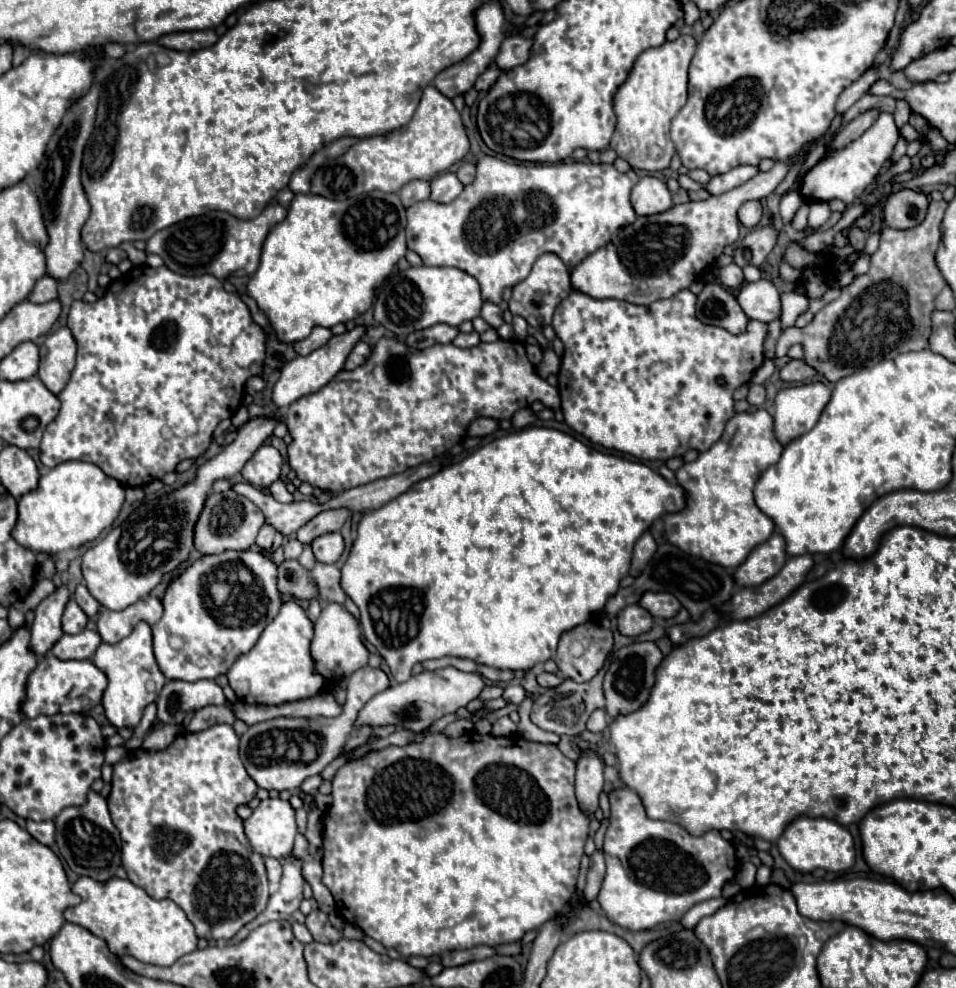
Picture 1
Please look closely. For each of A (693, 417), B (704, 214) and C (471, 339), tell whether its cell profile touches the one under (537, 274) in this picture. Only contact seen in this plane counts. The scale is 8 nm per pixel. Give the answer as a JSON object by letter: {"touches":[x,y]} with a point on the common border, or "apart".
{"A":{"touches":[557,306]},"B":{"touches":[570,280]},"C":"apart"}

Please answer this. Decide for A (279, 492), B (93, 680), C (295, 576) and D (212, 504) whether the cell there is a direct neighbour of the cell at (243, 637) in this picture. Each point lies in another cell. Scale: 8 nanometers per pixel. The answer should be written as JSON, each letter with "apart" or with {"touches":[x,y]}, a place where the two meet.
{"A":"apart","B":"apart","C":{"touches":[276,582]},"D":{"touches":[227,550]}}

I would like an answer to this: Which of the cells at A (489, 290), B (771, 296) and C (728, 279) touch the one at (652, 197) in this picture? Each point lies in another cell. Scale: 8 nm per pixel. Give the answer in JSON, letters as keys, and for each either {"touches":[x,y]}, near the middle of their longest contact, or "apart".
{"A":{"touches":[630,196]},"B":"apart","C":"apart"}

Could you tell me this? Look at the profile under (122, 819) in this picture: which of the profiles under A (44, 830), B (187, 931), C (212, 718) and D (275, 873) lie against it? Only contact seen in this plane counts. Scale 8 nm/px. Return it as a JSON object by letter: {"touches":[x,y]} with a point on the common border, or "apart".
{"A":"apart","B":{"touches":[167,898]},"C":{"touches":[210,726]},"D":{"touches":[266,873]}}

